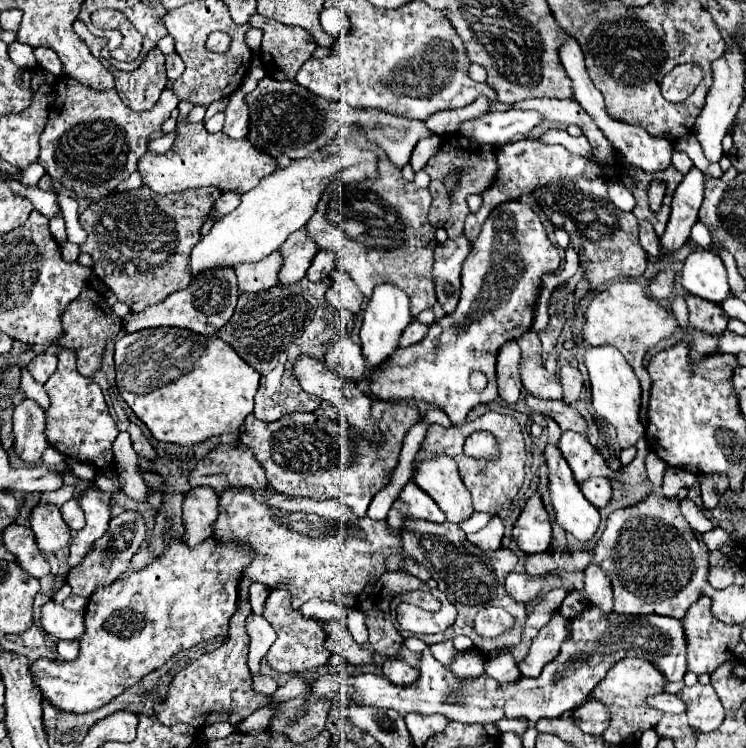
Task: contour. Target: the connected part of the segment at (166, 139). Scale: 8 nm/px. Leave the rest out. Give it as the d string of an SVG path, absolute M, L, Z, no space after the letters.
M175 130L175 132L169 132L169 134L163 134L161 138L151 140L151 142L149 142L149 150L155 152L155 154L169 152L171 146L173 146L173 142L175 142L175 134L177 134L177 130Z

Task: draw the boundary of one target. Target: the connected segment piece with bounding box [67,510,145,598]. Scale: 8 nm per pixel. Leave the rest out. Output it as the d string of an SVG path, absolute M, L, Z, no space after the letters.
M127 510L127 512L121 512L119 516L111 518L107 532L99 540L93 542L91 550L85 554L81 564L71 568L71 572L67 574L67 584L73 588L73 594L91 598L95 588L101 588L101 586L107 586L107 584L113 584L115 580L119 580L129 570L129 562L131 562L133 554L139 550L143 540L145 540L145 522L139 512Z

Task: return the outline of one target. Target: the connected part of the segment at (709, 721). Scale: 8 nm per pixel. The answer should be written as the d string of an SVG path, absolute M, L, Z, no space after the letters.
M697 682L695 686L685 686L677 696L687 706L687 718L693 730L711 732L721 726L721 720L725 720L725 708L711 684L703 686Z

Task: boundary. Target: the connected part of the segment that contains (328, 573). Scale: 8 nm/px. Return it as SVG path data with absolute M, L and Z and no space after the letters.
M227 488L219 494L219 516L211 524L215 538L249 542L257 552L259 560L249 564L243 576L253 582L267 584L269 588L287 588L293 596L293 606L299 608L309 598L335 602L341 606L353 606L363 596L371 594L375 580L385 572L385 558L389 554L403 554L399 548L399 532L389 534L387 522L373 522L371 518L353 518L349 508L335 504L335 500L317 502L311 498L295 498L281 494L273 488L251 490L251 488Z

